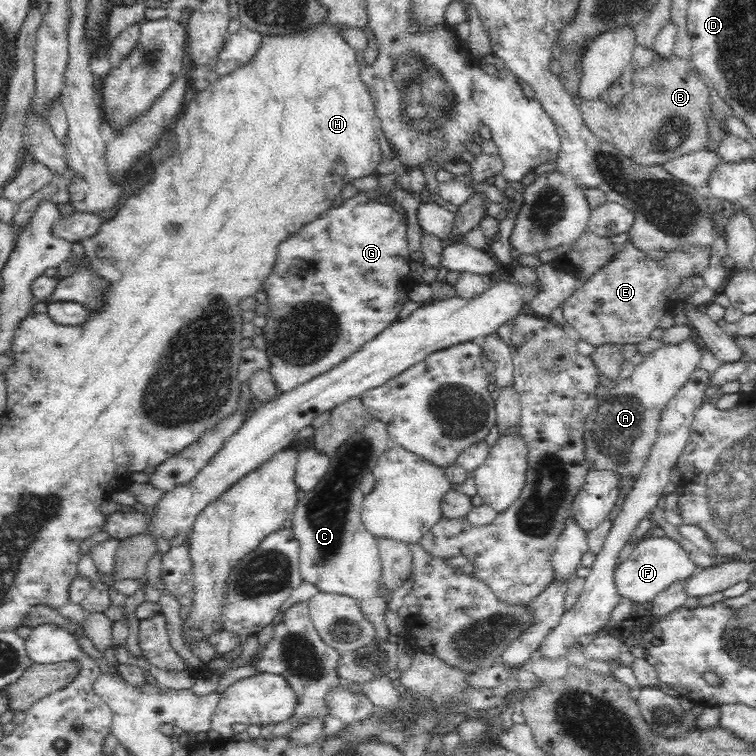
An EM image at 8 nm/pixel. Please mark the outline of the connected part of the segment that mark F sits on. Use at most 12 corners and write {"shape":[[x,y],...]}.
{"shape":[[649,533],[616,565],[622,599],[650,604],[698,567],[676,541]]}

